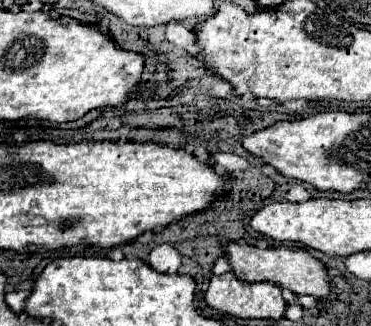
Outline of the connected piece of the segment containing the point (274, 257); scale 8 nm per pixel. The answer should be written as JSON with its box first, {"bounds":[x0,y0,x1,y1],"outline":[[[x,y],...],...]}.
{"bounds":[225,242,331,298],"outline":[[[231,242],[225,246],[227,258],[233,266],[233,274],[239,276],[245,282],[259,282],[259,280],[267,280],[273,282],[281,288],[289,288],[295,294],[309,294],[315,298],[325,298],[331,292],[329,286],[329,274],[327,268],[321,260],[317,260],[315,256],[311,256],[305,248],[295,248],[295,246],[279,246],[279,248],[257,248],[257,246],[249,246],[249,244],[239,244],[239,242]]]}

